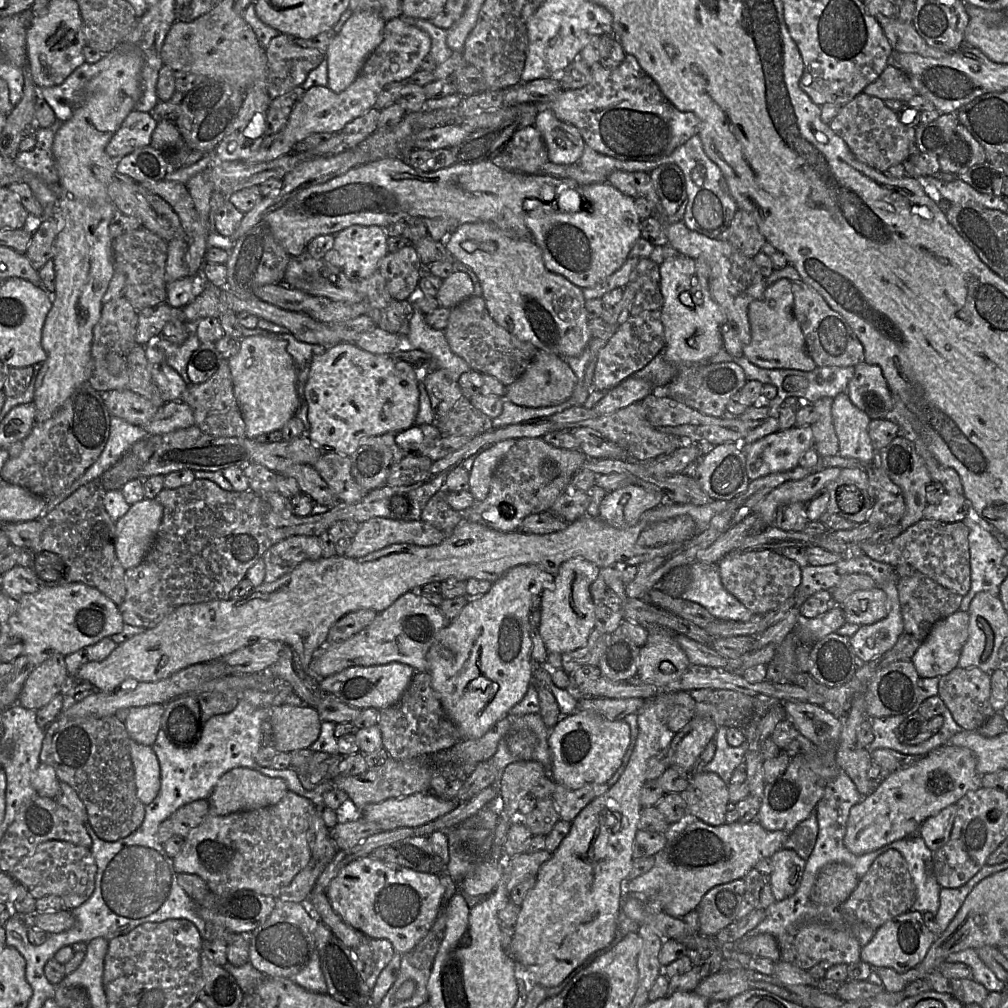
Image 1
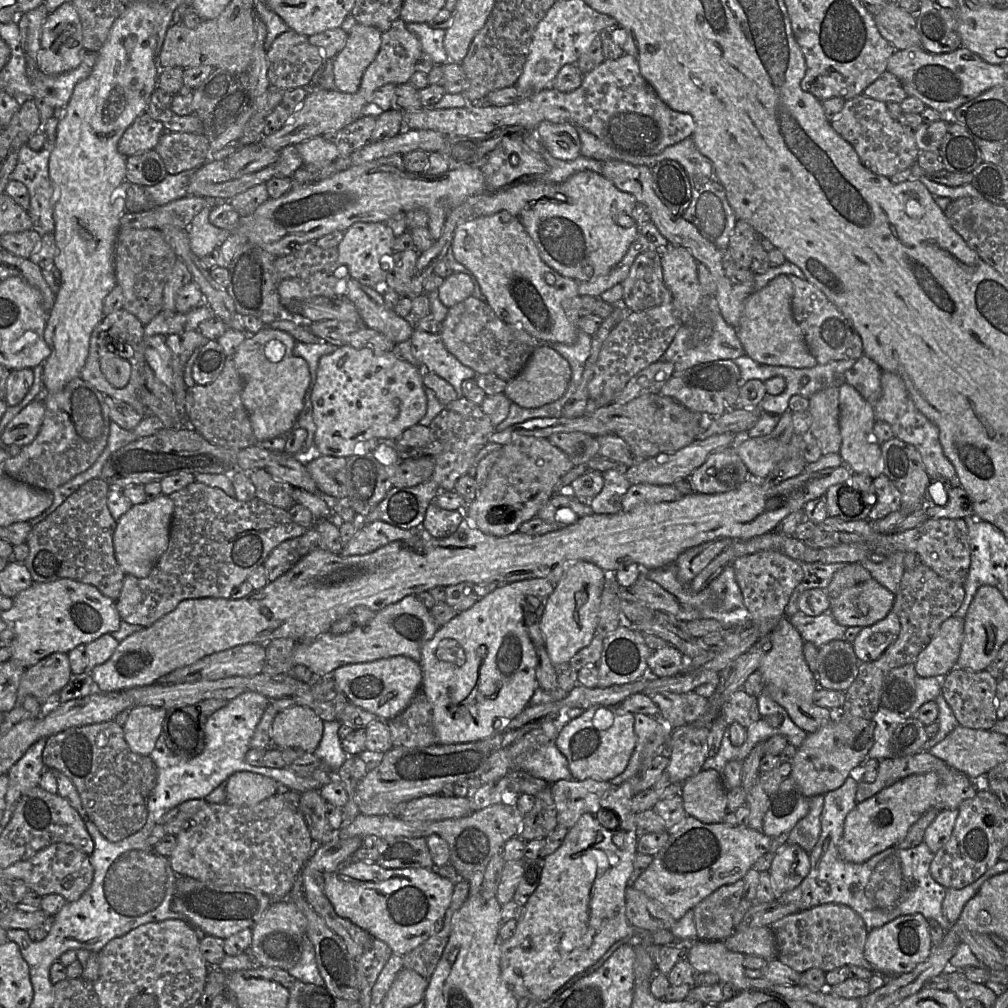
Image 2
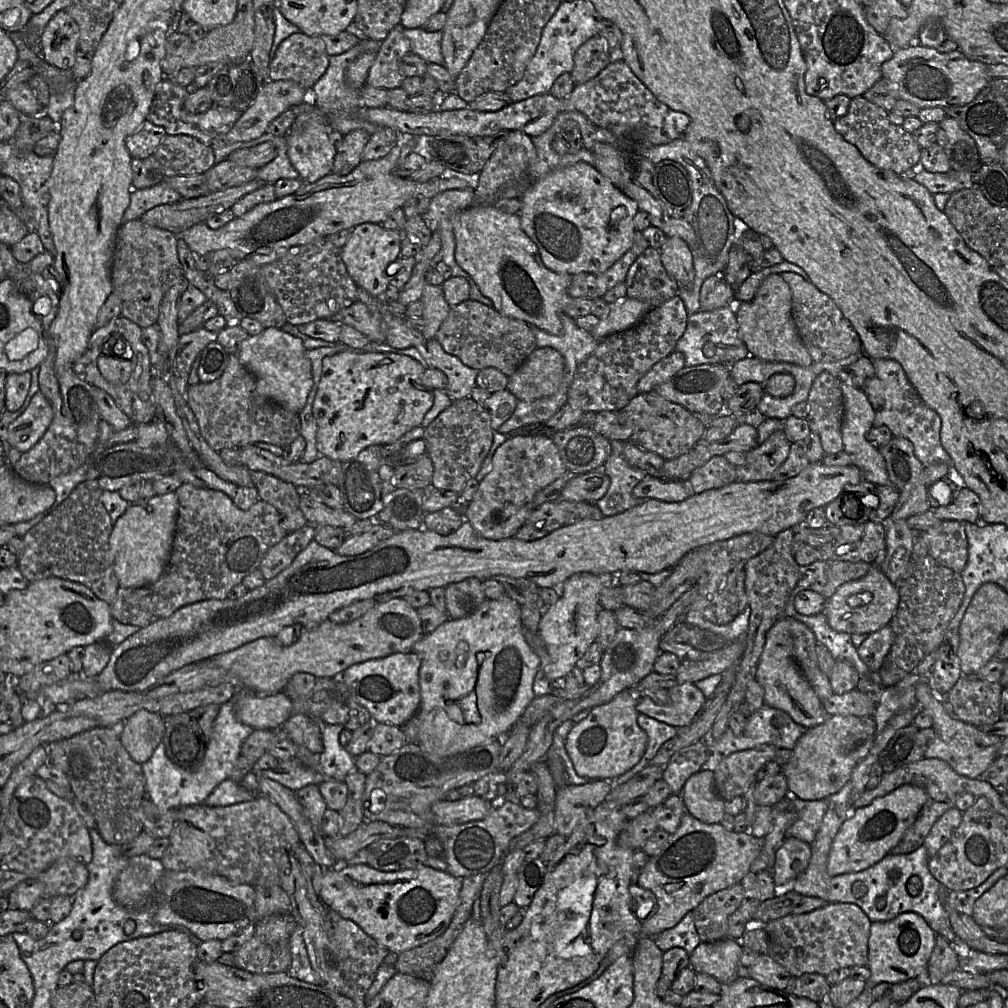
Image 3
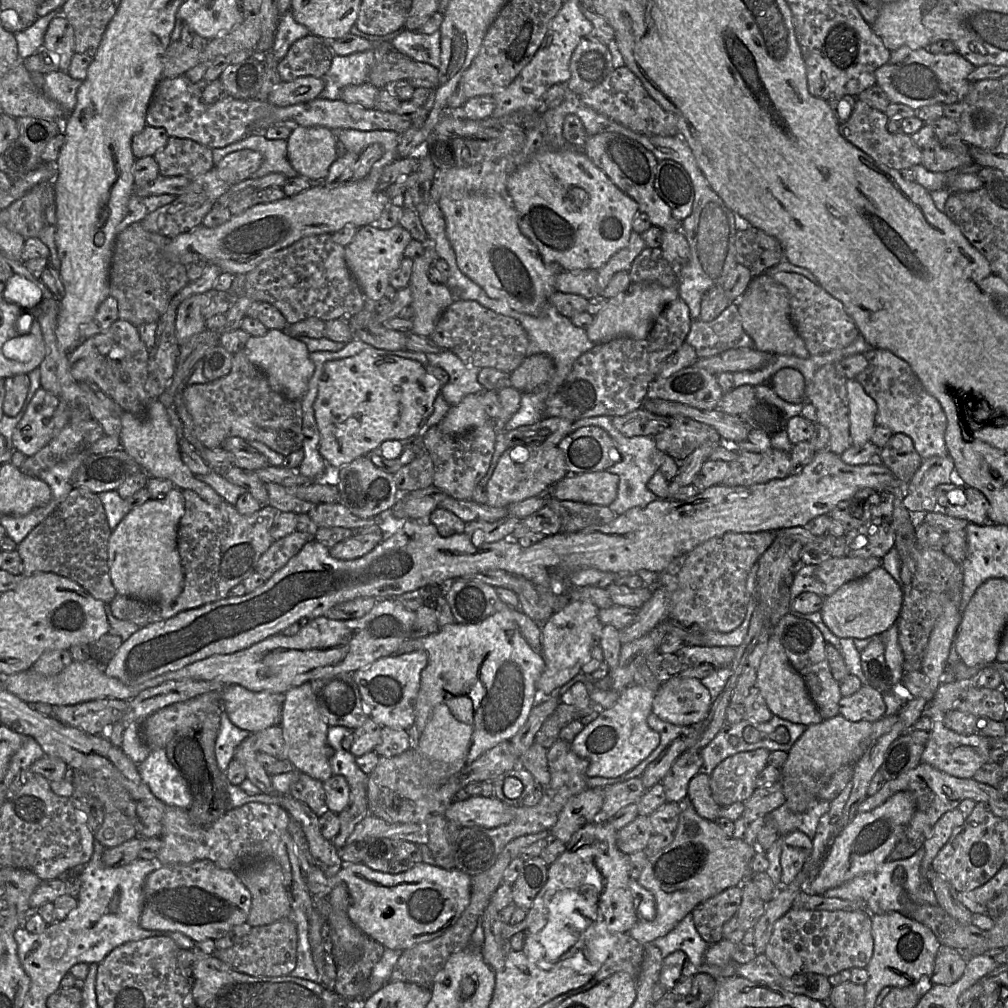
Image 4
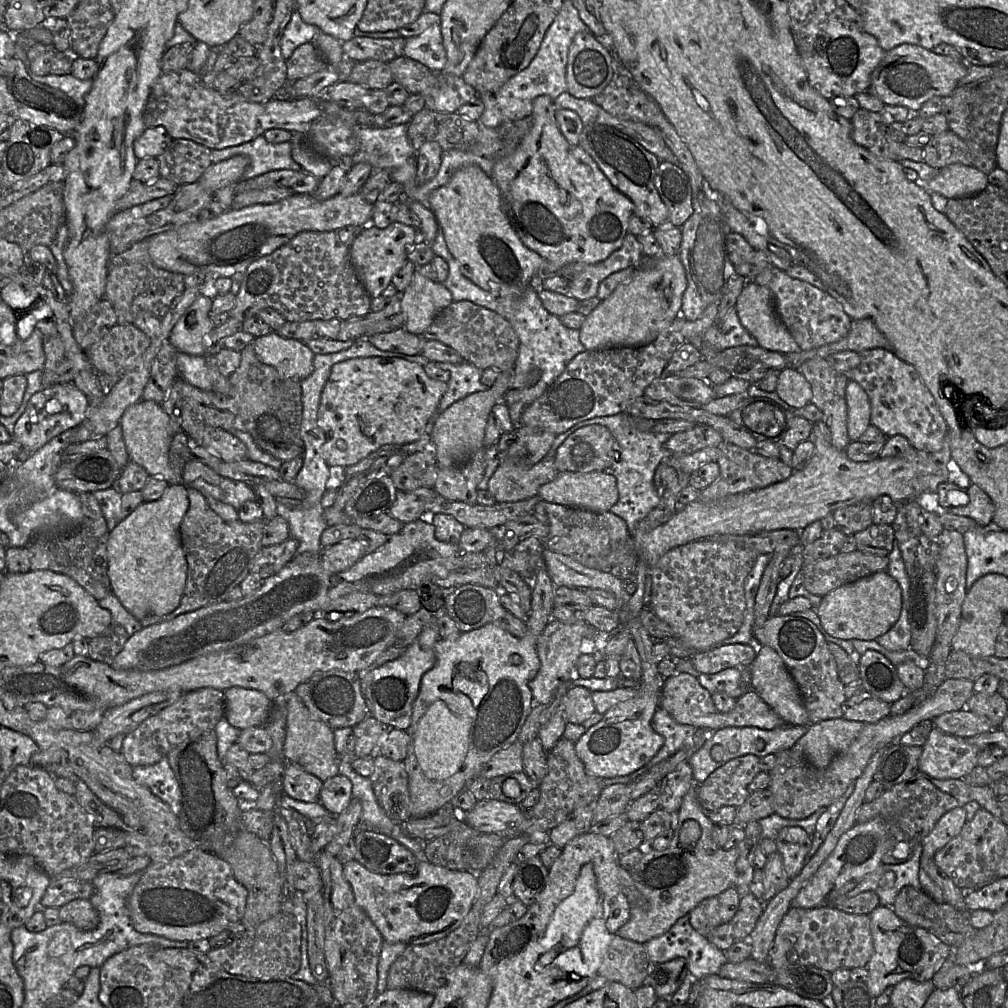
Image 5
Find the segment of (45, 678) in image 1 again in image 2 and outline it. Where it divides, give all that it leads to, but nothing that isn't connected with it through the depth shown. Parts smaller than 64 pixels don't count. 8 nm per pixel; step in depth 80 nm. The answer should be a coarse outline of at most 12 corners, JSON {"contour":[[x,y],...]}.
{"contour":[[54,653],[27,668],[17,704],[34,697],[42,704],[67,685],[68,655]]}

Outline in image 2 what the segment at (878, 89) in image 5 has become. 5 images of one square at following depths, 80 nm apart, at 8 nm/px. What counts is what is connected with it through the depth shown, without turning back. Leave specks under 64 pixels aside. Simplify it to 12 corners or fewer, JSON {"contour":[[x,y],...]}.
{"contour":[[964,47],[896,50],[887,71],[943,116],[1007,78]]}

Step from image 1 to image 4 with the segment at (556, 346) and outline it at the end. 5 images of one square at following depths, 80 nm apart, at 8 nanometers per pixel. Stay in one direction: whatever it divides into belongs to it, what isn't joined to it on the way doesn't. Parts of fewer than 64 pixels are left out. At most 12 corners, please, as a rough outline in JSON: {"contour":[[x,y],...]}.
{"contour":[[500,194],[438,204],[460,271],[539,315],[557,273]]}

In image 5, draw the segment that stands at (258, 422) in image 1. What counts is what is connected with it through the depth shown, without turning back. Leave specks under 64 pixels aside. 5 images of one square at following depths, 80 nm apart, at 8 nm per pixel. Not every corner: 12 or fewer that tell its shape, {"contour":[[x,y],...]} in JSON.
{"contour":[[275,331],[252,342],[259,360],[302,381],[315,354]]}

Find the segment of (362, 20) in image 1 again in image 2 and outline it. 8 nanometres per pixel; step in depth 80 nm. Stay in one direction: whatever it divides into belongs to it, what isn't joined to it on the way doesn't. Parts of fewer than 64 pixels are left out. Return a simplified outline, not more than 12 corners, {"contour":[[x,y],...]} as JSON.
{"contour":[[356,23],[333,58],[338,91],[355,93],[381,44]]}

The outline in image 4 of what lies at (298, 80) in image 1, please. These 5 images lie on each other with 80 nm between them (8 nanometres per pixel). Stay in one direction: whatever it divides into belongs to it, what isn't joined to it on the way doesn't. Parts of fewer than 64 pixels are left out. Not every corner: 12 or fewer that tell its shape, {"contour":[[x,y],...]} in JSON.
{"contour":[[308,34],[278,62],[284,82],[323,78],[333,57],[328,41]]}

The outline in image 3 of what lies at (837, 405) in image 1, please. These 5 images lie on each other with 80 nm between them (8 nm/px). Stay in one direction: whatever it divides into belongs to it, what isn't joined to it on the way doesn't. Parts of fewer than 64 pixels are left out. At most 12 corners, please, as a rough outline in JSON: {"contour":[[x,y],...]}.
{"contour":[[845,382],[843,451],[864,480],[890,485],[869,439],[875,412],[862,389]]}

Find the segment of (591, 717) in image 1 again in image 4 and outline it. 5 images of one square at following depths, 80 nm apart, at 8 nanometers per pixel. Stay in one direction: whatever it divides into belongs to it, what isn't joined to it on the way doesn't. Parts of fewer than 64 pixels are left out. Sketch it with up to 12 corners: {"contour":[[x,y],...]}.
{"contour":[[630,685],[570,742],[587,777],[619,777],[659,745],[655,695]]}

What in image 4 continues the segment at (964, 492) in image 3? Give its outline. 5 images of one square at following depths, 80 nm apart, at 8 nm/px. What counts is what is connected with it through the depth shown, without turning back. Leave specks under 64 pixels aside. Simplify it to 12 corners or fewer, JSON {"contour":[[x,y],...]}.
{"contour":[[963,485],[964,505],[942,510],[976,525],[987,523],[989,502],[979,490]]}

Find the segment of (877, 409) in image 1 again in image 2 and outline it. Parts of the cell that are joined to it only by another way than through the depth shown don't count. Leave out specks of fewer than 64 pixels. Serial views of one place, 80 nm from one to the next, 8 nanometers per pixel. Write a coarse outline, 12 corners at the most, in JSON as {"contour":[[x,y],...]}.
{"contour":[[863,354],[845,381],[872,405],[880,398],[881,367]]}

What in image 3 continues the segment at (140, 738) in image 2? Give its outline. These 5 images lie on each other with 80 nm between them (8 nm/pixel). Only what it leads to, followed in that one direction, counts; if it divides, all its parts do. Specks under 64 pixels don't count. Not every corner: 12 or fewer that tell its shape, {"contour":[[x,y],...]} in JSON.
{"contour":[[141,709],[120,741],[143,764],[164,734],[164,716]]}

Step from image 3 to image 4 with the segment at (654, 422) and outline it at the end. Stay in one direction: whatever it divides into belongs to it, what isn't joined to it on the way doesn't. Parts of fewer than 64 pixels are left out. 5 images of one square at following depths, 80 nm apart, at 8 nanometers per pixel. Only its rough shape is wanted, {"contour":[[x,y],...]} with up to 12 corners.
{"contour":[[670,416],[654,435],[659,451],[677,461],[707,441],[722,441],[707,424]]}

